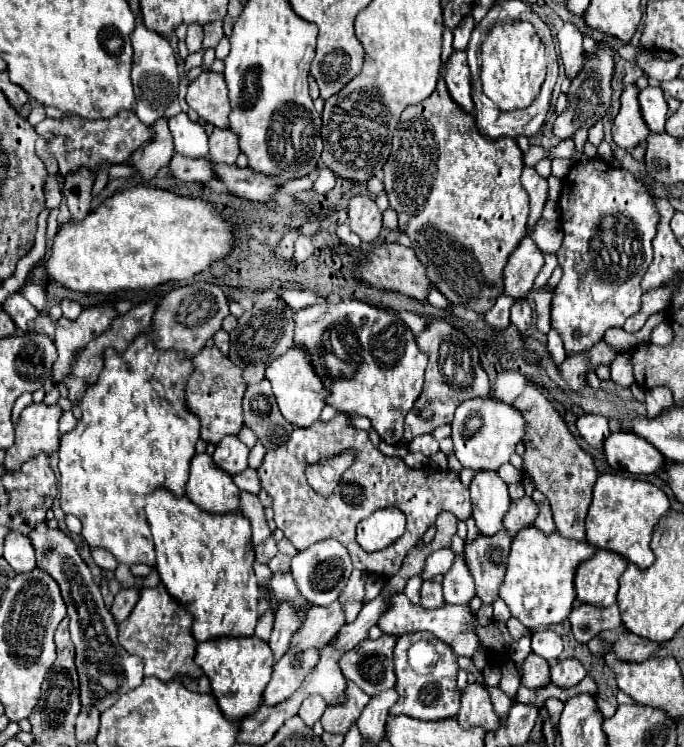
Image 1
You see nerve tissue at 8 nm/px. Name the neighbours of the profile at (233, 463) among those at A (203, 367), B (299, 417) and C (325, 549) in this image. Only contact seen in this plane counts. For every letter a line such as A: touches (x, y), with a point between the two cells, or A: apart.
A: touches (225, 436)
B: apart
C: apart

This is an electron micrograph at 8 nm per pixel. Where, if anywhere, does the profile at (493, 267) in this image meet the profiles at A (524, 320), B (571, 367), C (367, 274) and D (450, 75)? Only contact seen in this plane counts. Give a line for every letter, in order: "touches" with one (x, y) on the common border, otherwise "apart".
A: apart
B: apart
C: touches (423, 267)
D: touches (453, 98)

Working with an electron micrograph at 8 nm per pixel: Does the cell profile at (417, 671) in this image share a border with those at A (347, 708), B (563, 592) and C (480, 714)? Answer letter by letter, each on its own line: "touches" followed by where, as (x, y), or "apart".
A: apart
B: apart
C: touches (459, 704)

